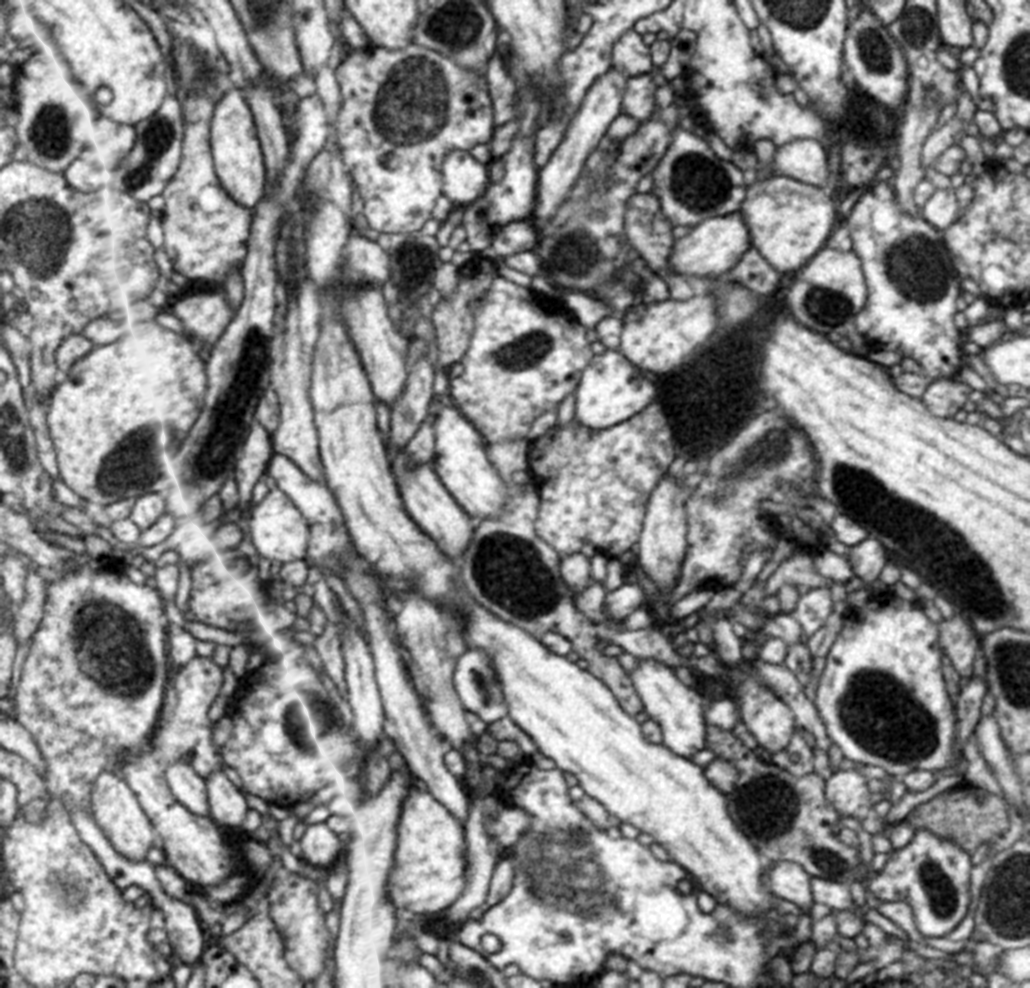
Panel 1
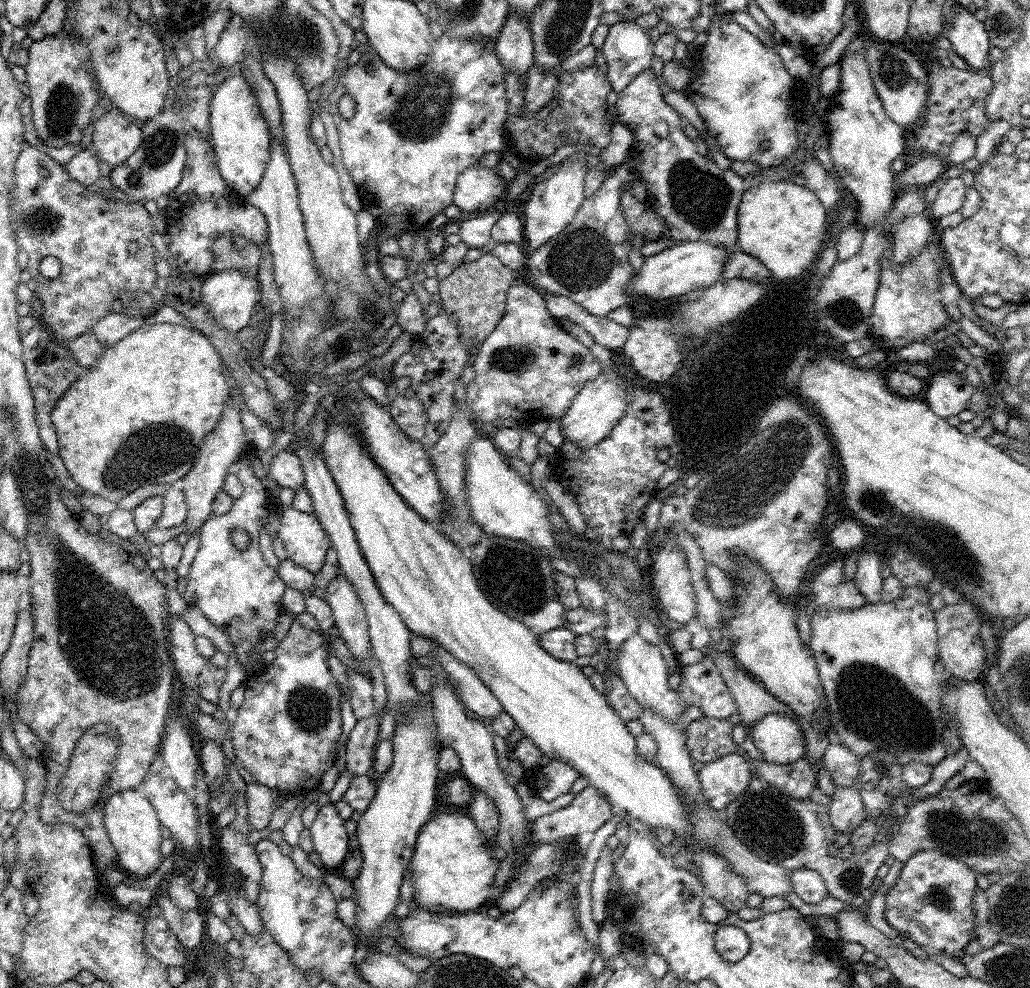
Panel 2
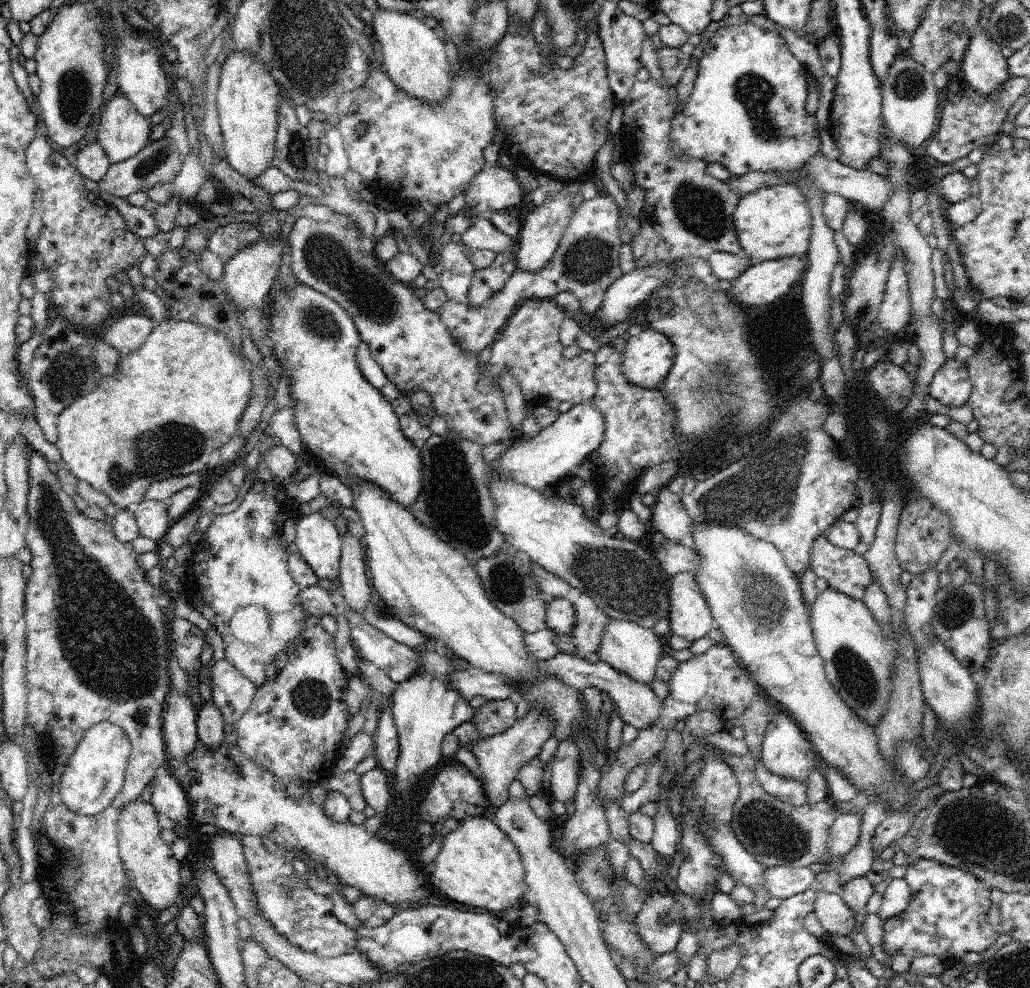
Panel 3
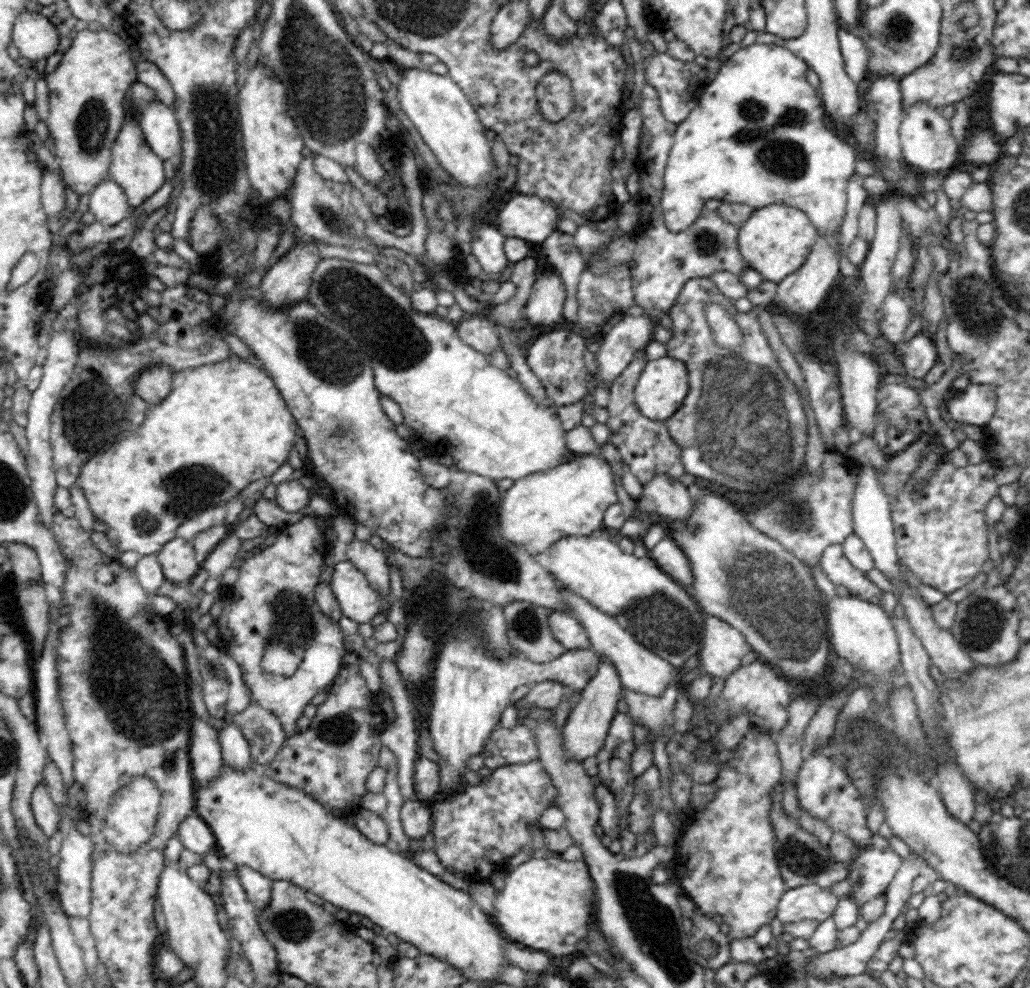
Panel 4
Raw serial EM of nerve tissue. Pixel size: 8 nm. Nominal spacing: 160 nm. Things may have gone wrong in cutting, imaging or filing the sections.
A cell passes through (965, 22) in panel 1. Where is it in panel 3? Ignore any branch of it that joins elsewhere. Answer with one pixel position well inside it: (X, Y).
(985, 66)

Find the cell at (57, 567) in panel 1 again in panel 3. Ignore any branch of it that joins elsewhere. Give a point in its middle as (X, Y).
(18, 455)

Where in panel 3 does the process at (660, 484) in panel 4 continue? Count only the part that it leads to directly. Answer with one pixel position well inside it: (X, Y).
(669, 516)

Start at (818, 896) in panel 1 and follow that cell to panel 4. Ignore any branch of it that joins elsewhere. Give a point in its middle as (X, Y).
(810, 903)

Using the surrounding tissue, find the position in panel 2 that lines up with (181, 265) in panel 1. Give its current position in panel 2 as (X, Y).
(183, 270)

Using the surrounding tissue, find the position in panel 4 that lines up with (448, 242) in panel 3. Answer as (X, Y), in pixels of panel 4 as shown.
(462, 276)

